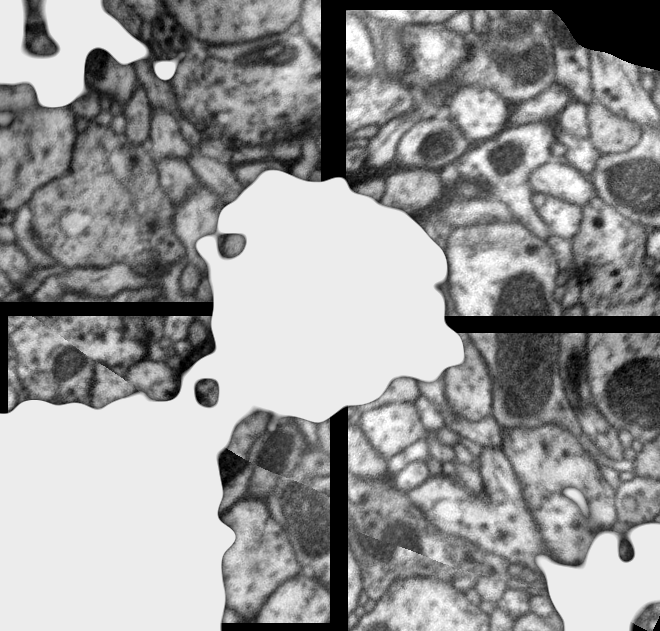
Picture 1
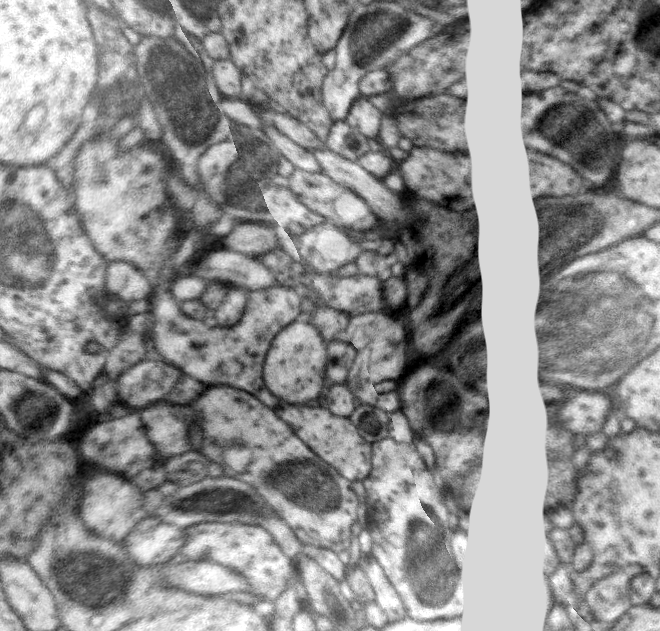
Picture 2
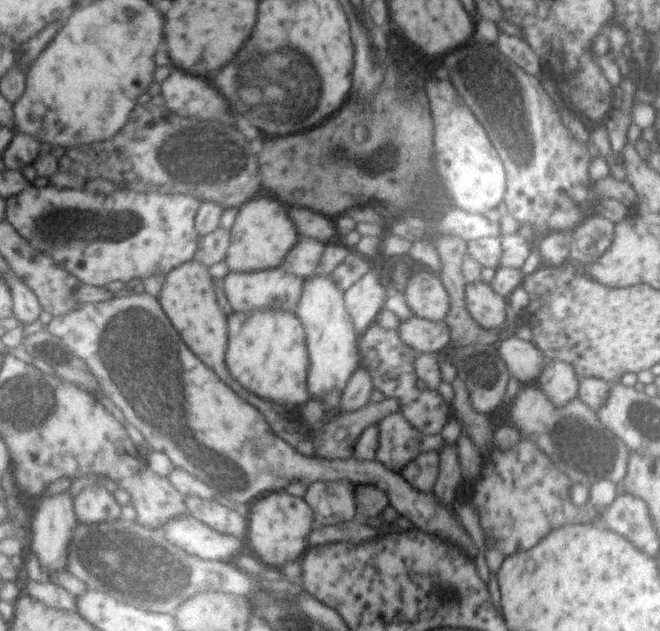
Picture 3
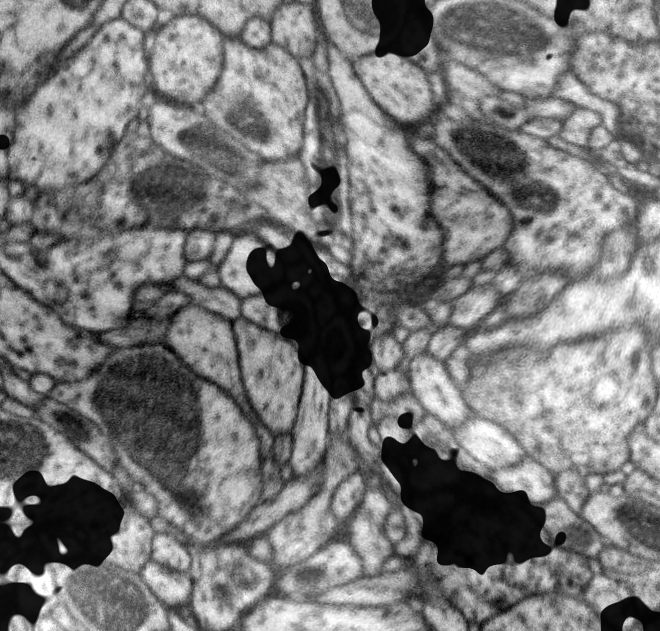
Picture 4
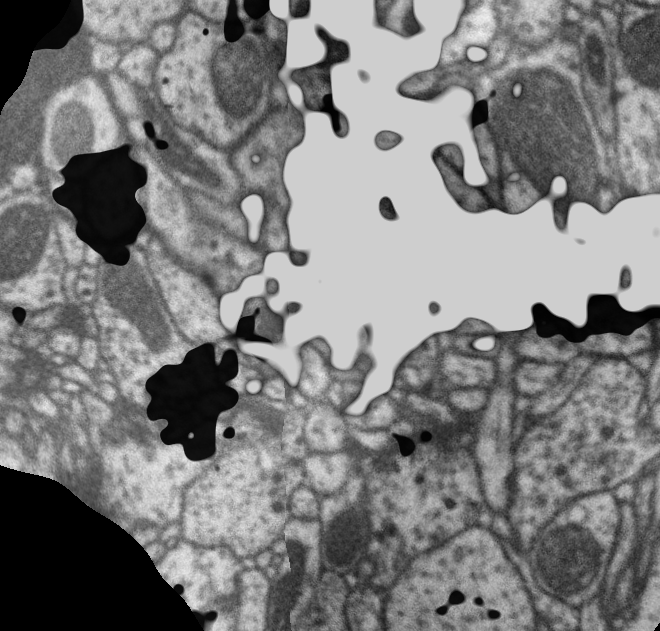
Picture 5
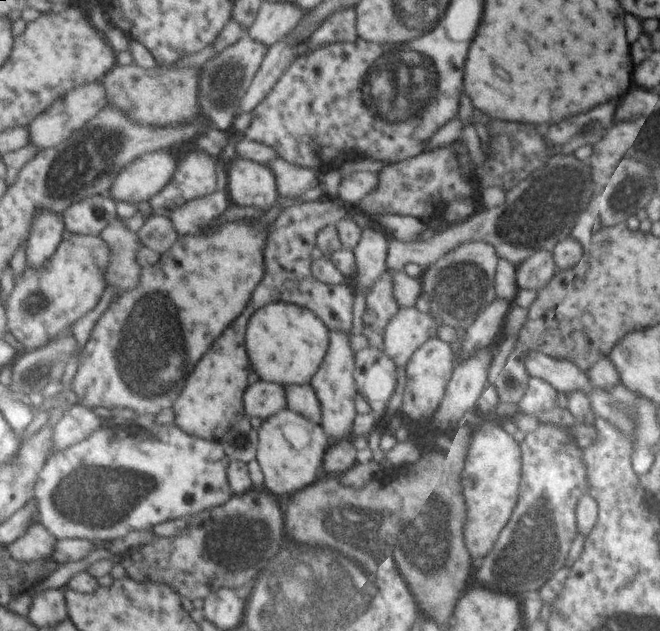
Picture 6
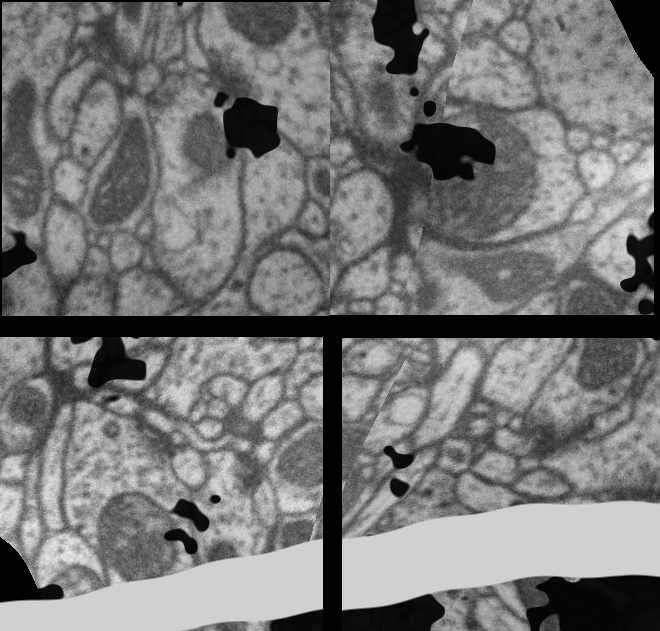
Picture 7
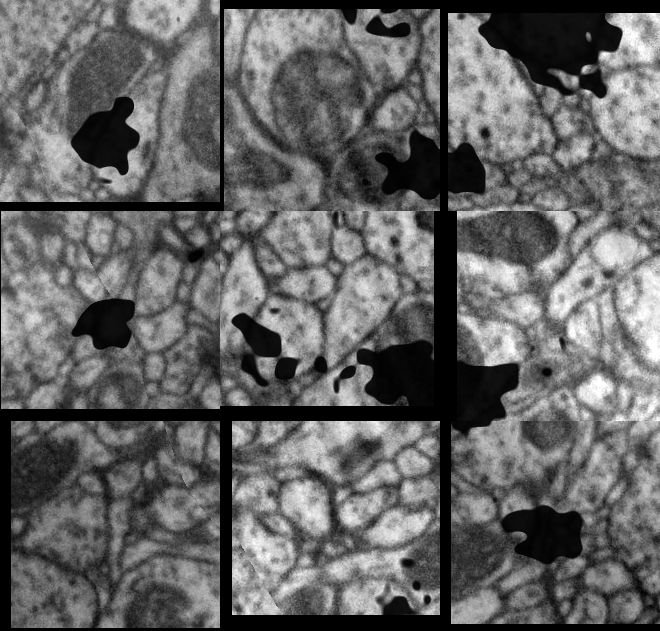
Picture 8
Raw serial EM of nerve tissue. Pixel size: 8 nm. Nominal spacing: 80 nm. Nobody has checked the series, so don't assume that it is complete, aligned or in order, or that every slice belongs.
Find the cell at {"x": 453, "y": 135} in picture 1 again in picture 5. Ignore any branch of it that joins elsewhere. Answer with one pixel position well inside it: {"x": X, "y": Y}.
{"x": 534, "y": 378}

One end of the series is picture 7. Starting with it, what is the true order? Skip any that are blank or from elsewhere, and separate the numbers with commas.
7, 2, 6, 8, 3, 5, 4, 1

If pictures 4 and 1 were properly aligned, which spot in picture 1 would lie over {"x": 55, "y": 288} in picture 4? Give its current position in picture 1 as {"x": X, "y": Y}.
{"x": 521, "y": 525}

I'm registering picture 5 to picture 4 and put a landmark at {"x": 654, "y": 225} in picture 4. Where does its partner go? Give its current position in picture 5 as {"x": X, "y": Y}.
{"x": 125, "y": 438}

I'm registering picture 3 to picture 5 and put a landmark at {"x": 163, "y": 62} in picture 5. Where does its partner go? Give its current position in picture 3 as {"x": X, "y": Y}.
{"x": 315, "y": 4}

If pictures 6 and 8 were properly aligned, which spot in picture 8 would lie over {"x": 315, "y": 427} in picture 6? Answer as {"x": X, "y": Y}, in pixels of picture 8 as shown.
{"x": 267, "y": 248}

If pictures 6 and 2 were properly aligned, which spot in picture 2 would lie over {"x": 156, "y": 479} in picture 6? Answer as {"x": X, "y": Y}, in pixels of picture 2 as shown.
{"x": 411, "y": 506}

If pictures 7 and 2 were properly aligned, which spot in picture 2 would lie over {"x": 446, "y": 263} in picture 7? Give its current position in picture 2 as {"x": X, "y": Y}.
{"x": 461, "y": 282}

